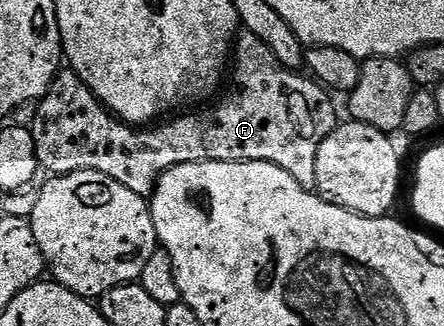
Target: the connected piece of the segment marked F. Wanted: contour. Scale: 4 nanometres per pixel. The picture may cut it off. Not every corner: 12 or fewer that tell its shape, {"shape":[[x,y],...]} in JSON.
{"shape":[[259,39],[235,93],[123,123],[73,70],[33,123],[40,169],[150,198],[194,160],[260,160],[314,189],[332,93]]}

